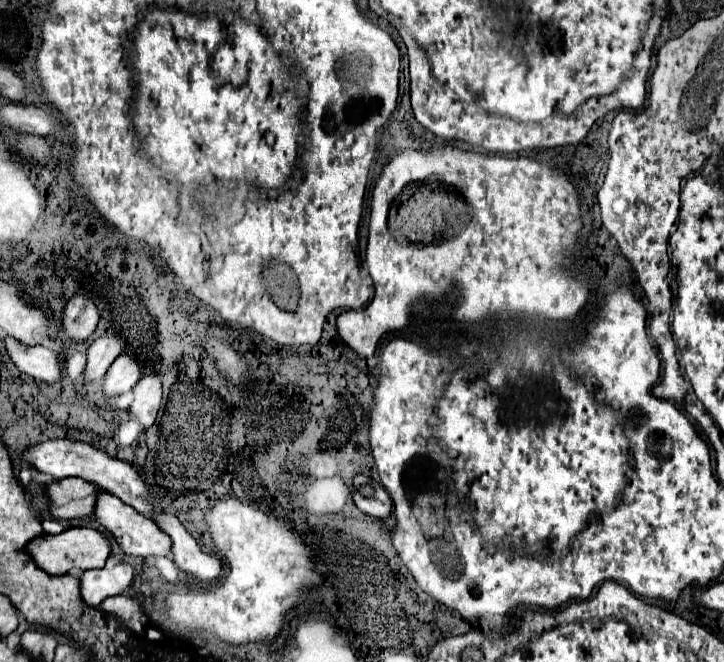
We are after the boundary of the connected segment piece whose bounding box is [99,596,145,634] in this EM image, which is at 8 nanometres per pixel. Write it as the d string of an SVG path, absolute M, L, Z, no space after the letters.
M111 596L101 602L99 608L109 616L117 616L117 620L121 620L125 628L135 634L141 634L145 630L145 624L141 622L141 606L131 596Z

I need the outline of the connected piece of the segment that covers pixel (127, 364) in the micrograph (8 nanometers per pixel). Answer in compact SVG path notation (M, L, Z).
M121 354L115 364L105 374L103 382L103 396L109 400L113 396L121 396L129 392L141 378L141 364L133 356Z

